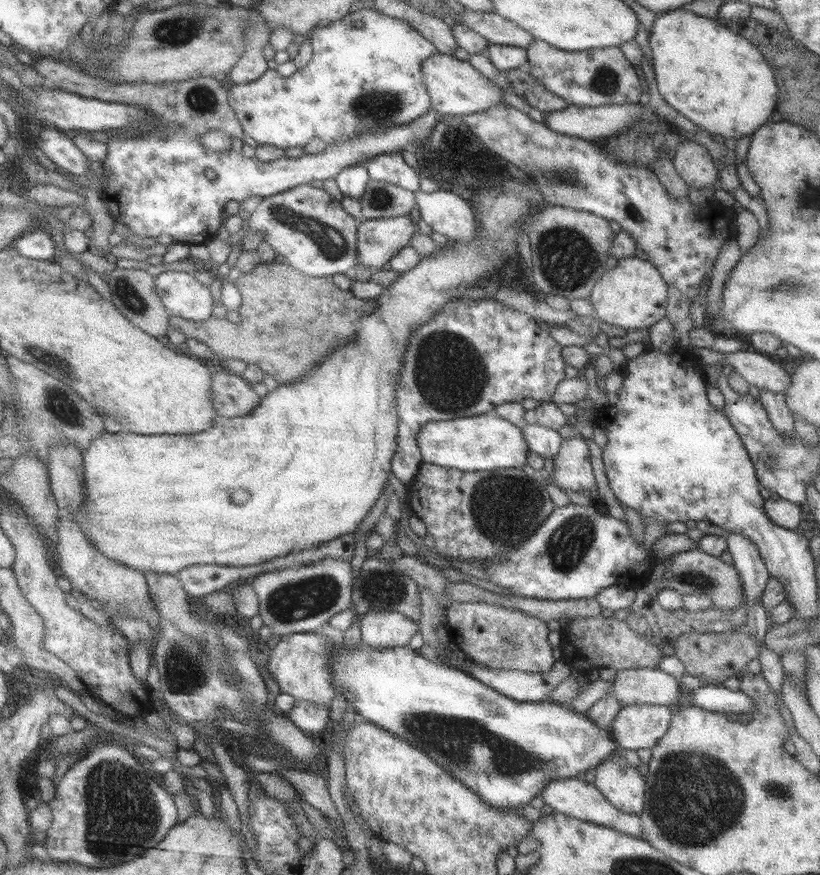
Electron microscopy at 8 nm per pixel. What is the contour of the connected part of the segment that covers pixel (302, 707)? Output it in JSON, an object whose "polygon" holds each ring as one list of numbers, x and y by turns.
{"polygon":[[302,700,290,710,289,716,302,730,315,734,324,732,324,728,330,724,330,714,330,706,320,706,309,700]]}

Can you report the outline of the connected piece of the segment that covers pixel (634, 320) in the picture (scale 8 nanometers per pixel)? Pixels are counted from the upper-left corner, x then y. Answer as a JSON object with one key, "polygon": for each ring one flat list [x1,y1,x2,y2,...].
{"polygon":[[630,256,620,259,616,268,605,273,595,284,589,299,600,320,633,333,642,328,649,328,666,317,668,284,648,259,640,260,636,256]]}

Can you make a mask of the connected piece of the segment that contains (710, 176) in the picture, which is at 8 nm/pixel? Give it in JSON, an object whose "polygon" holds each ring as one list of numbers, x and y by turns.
{"polygon":[[684,138,674,152,672,162,686,185,709,192,713,190,719,170,703,145]]}

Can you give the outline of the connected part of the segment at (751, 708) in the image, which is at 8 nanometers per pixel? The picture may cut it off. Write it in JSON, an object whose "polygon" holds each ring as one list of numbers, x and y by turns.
{"polygon":[[704,685,690,692,690,705,712,712,754,712,758,706,744,691,731,691,719,685]]}

